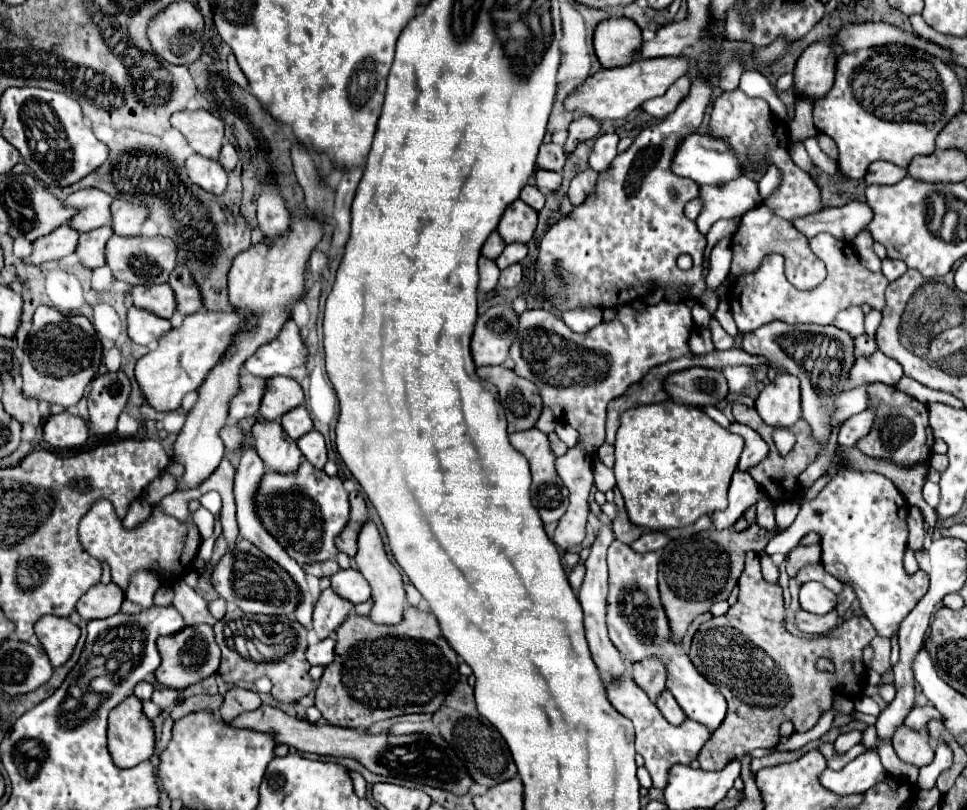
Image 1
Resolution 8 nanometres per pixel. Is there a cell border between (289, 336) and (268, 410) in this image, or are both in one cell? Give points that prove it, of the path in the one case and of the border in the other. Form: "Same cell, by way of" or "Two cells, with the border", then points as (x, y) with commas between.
Two cells, with the border (268, 380), (272, 379), (274, 376), (277, 375), (287, 377), (293, 376)

